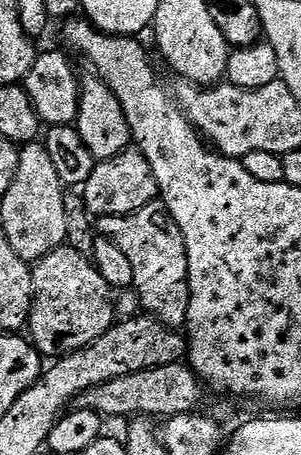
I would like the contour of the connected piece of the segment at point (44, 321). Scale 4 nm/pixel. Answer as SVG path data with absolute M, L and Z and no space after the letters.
M67 246L55 248L41 260L35 261L32 281L34 281L34 294L32 295L32 313L28 319L27 331L41 357L59 358L83 348L91 348L92 343L98 338L102 338L102 334L106 334L106 330L110 330L117 319L116 308L112 305L114 289L106 282L106 278L102 278L102 274L98 274L91 259L78 254L78 250Z

